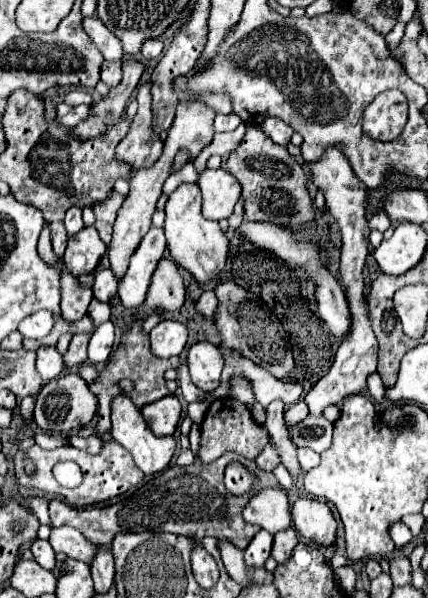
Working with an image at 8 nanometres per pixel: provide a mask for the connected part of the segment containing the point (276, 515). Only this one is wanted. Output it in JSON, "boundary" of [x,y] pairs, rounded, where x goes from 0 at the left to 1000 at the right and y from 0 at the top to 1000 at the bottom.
{"boundary":[[[654,813],[603,819],[584,839],[570,846],[570,870],[584,876],[603,876],[607,883],[645,893],[682,880],[673,823]]]}

